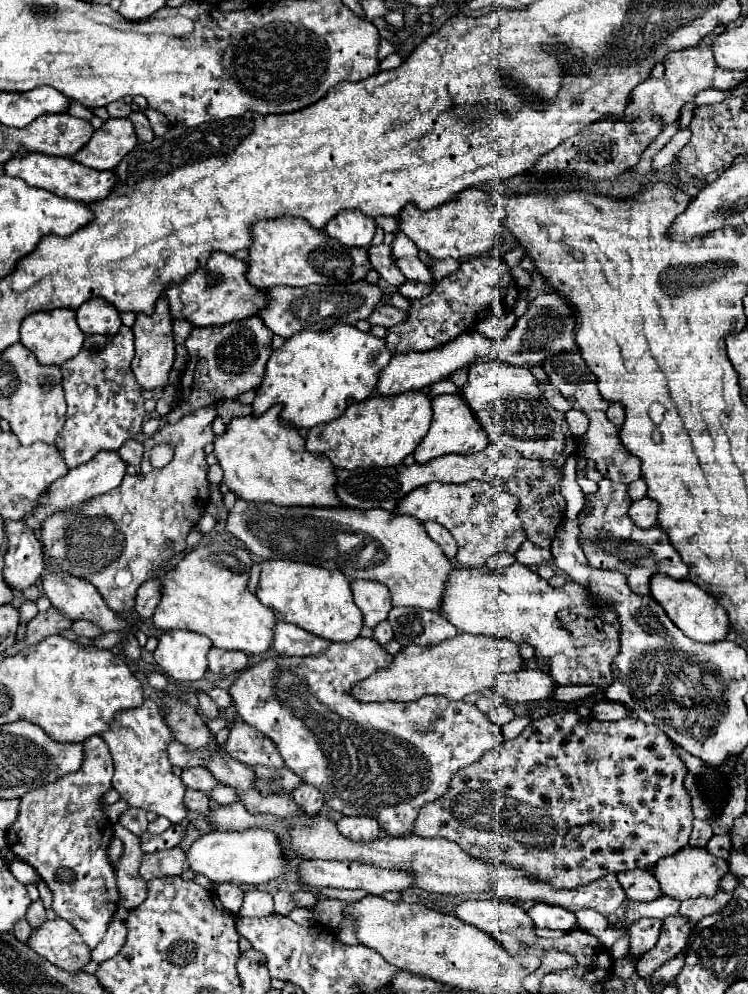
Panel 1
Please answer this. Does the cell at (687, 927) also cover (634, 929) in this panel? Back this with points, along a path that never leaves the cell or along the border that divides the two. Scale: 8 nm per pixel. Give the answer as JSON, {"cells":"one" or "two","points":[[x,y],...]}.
{"cells":"two","points":[[636,963],[638,959],[641,959],[642,955],[646,954],[646,951],[652,950],[655,944],[657,944],[662,921]]}

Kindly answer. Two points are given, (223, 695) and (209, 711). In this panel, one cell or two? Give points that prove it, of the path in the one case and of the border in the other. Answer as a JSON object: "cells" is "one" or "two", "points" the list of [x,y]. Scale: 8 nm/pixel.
{"cells":"two","points":[[206,692],[213,699],[213,702],[217,704],[219,710],[222,713]]}

